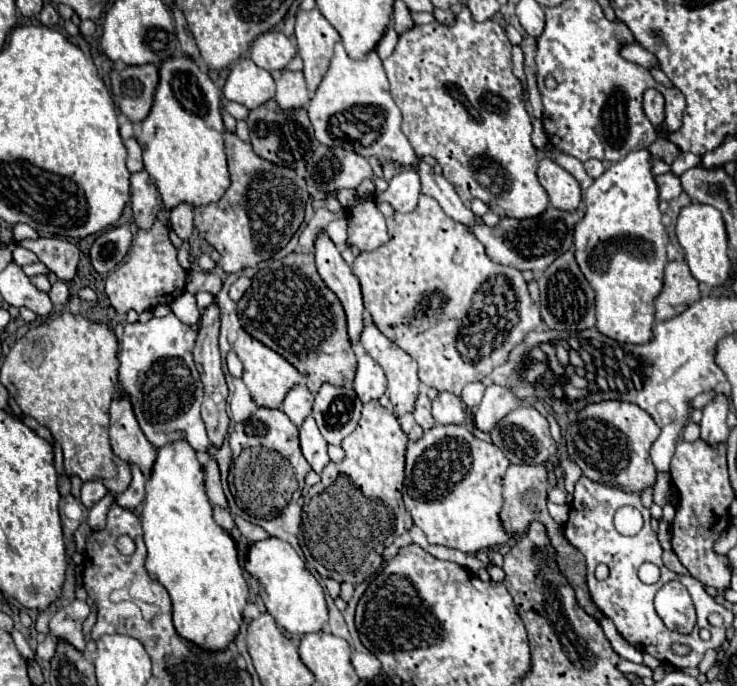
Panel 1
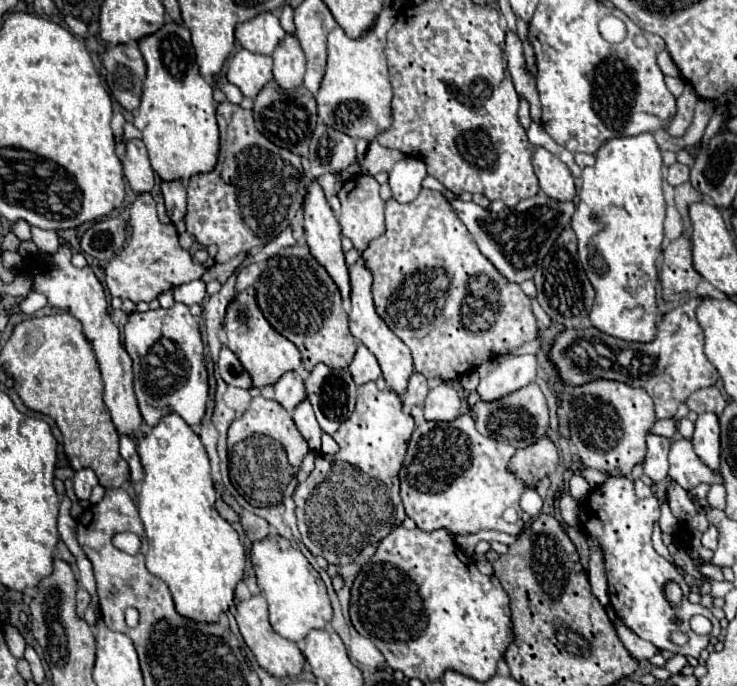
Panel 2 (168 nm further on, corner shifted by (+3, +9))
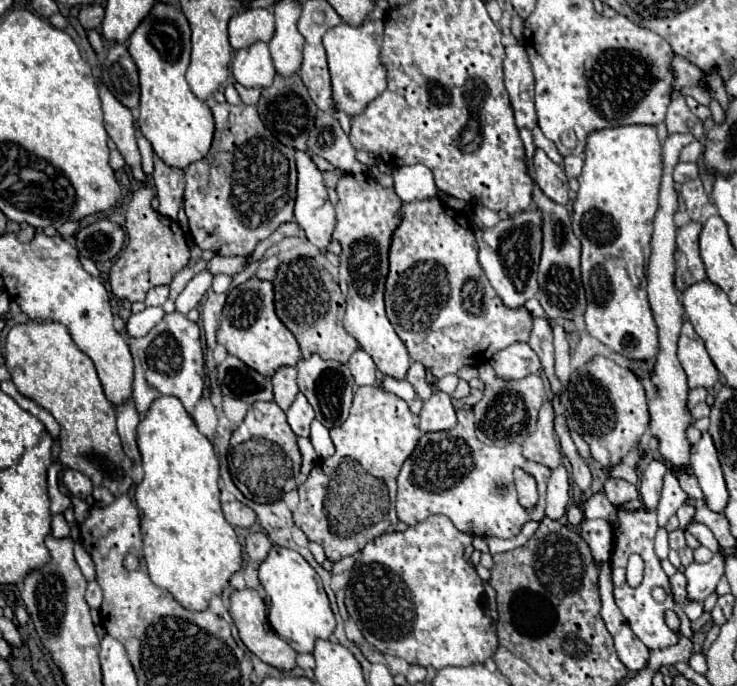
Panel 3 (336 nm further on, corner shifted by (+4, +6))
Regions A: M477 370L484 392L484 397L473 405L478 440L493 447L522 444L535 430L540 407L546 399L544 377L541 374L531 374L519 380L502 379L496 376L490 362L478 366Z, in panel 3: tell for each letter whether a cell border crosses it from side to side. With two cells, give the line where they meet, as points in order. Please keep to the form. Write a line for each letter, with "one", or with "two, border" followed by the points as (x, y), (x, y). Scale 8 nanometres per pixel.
A: one

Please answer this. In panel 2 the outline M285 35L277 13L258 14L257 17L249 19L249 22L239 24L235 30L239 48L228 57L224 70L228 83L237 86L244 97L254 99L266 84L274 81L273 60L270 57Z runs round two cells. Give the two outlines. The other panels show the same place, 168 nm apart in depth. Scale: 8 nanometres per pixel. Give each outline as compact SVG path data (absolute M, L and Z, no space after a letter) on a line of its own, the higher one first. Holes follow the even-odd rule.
M271 12L258 14L257 17L249 19L249 22L239 24L235 30L239 48L270 57L285 35L278 14Z
M237 48L228 57L224 74L228 83L237 86L244 97L254 99L266 84L274 81L272 68L273 60L270 56Z

